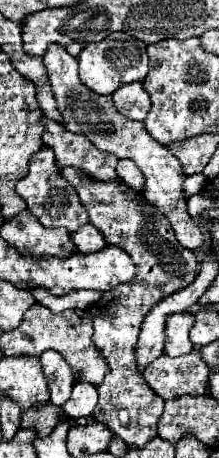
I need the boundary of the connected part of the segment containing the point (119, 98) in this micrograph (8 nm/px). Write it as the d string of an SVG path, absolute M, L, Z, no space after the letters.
M126 83L120 89L116 89L112 97L116 109L134 121L144 121L152 105L150 95L142 87L142 83Z

